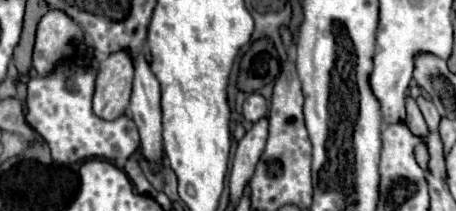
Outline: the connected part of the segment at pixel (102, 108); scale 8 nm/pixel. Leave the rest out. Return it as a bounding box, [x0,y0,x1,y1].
[94,50,134,120]

